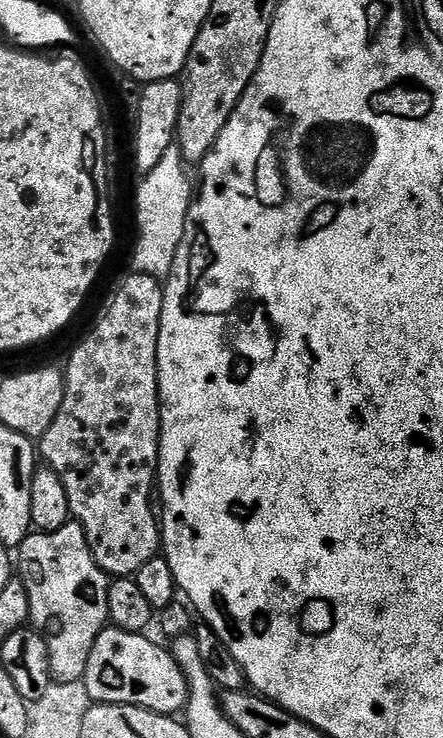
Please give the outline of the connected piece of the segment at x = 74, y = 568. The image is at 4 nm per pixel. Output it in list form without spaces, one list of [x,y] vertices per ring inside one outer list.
[[[70,522],[66,526],[62,526],[62,530],[54,530],[53,532],[37,532],[33,531],[20,543],[18,549],[18,576],[24,581],[28,597],[30,598],[30,614],[28,619],[31,627],[35,628],[40,633],[41,638],[46,642],[48,653],[50,654],[50,670],[52,671],[53,681],[57,684],[62,682],[78,682],[83,680],[86,674],[86,666],[90,658],[90,650],[94,646],[94,642],[98,638],[98,634],[104,631],[106,625],[109,623],[108,618],[108,586],[110,577],[107,572],[103,572],[98,566],[98,562],[94,558],[94,554],[90,550],[90,546],[86,542],[86,534],[82,530],[82,526],[75,522]]]

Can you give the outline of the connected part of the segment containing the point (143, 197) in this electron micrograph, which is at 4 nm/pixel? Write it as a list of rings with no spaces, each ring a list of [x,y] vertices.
[[[179,147],[166,150],[161,162],[146,174],[136,188],[136,249],[132,252],[132,268],[137,272],[165,281],[172,272],[182,234],[186,230],[188,208],[194,199],[194,184],[188,181],[189,169]]]

